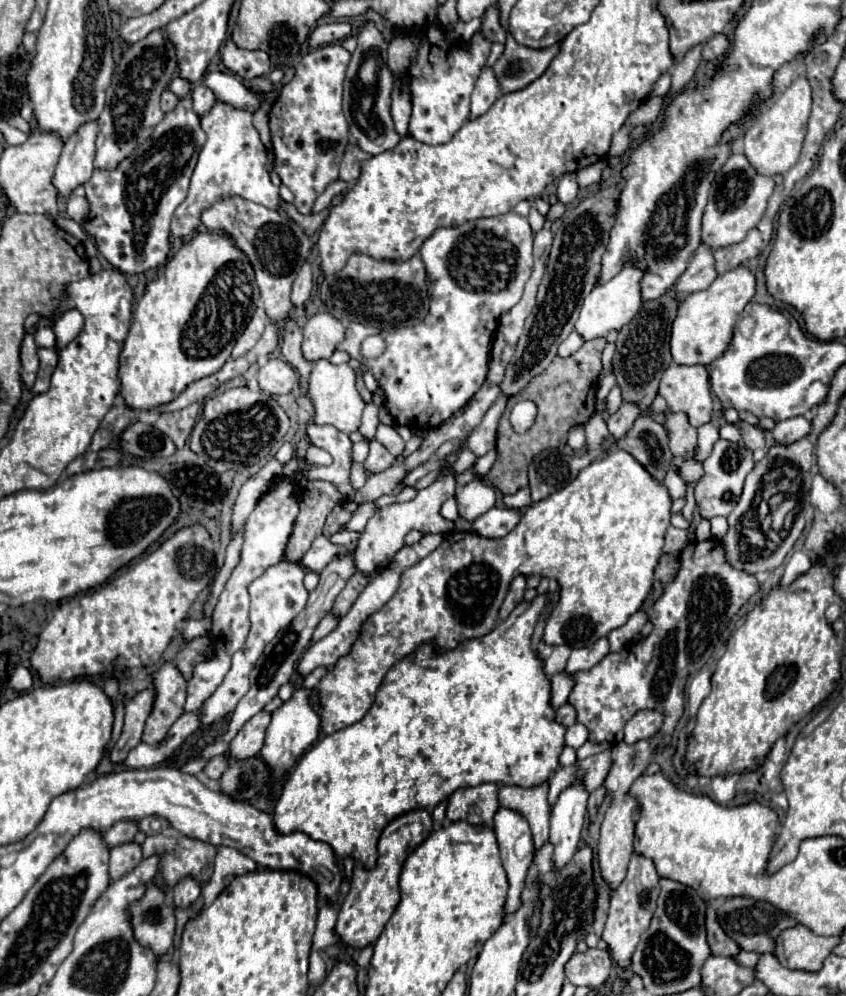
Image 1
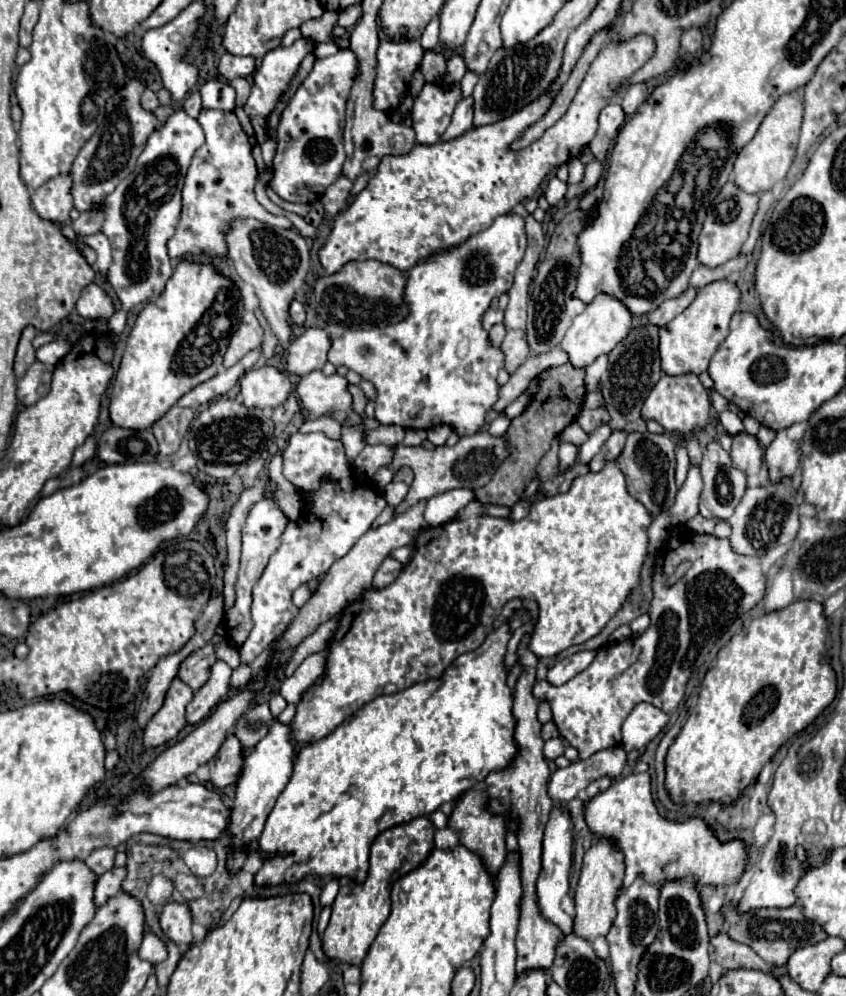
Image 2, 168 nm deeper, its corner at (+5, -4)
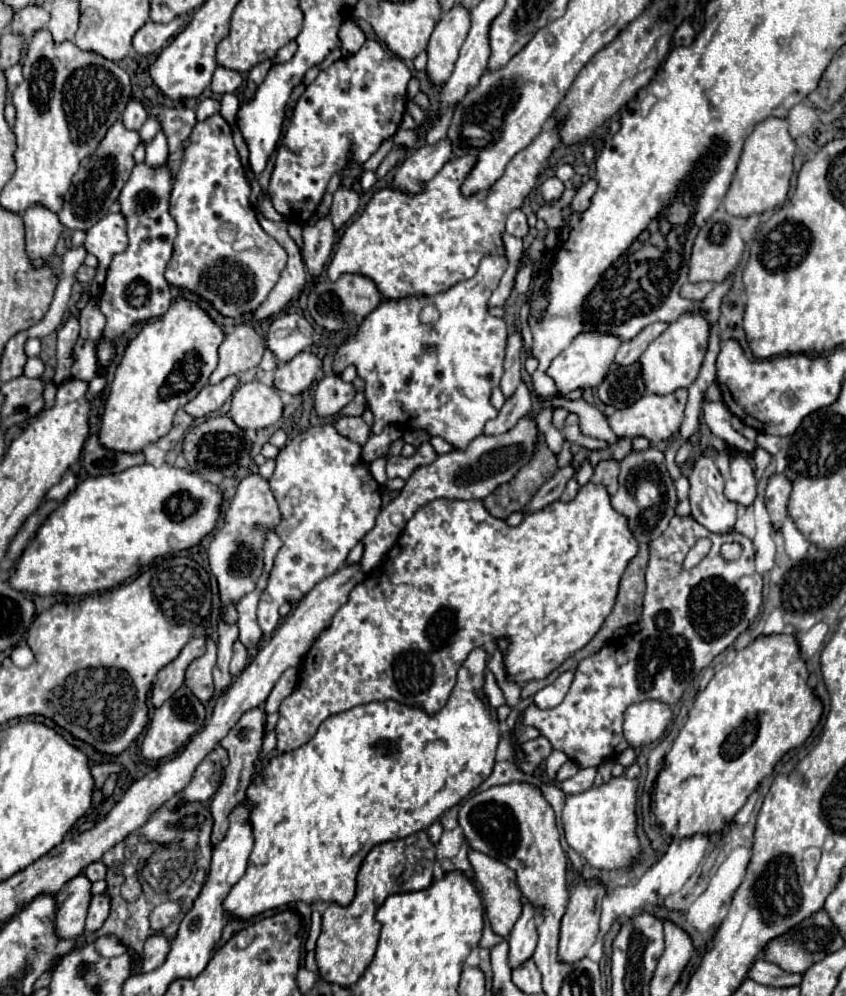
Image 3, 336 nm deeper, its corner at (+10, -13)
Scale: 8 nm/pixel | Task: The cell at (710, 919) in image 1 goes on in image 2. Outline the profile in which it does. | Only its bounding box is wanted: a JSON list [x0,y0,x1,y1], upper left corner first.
[712,934,788,976]

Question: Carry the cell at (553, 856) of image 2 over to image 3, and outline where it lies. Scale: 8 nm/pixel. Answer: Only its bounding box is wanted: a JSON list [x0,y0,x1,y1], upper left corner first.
[509,903,543,967]

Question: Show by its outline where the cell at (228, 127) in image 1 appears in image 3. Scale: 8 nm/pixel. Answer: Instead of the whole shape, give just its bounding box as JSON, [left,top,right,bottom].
[165,115,287,317]

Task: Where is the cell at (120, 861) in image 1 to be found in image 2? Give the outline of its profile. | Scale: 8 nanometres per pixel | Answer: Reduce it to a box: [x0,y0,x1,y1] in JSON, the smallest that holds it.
[94,868,126,908]

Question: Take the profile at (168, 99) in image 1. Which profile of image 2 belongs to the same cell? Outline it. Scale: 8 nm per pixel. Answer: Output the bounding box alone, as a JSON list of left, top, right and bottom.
[142,88,160,112]

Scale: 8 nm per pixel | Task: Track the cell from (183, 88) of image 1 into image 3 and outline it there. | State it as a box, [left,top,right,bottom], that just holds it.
[139,117,159,143]

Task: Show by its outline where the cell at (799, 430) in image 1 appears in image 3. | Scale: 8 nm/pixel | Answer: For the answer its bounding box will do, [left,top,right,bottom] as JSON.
[765,473,791,529]

